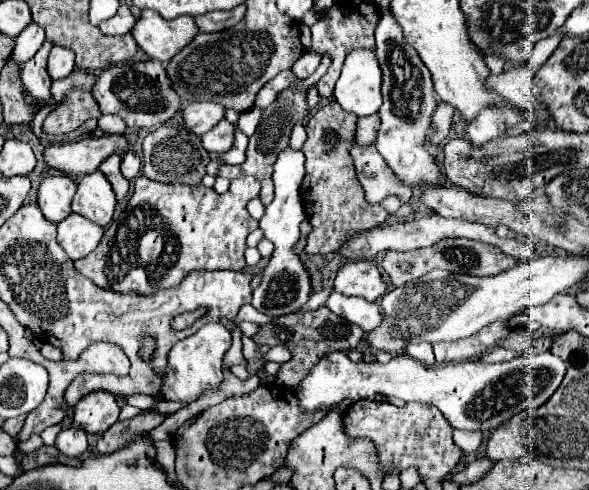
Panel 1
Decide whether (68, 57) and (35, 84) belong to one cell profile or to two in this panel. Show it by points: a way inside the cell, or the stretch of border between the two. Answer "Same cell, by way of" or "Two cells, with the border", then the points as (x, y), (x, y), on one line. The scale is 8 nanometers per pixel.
Two cells, with the border (53, 46), (53, 48), (49, 51), (46, 68), (49, 77), (53, 81)

